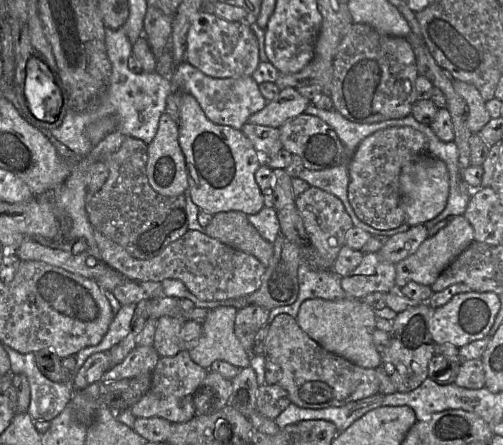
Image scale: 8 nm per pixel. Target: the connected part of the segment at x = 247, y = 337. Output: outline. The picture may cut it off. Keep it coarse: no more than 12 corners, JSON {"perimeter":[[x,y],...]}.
{"perimeter":[[250,304],[239,309],[235,335],[249,356],[270,310]]}

